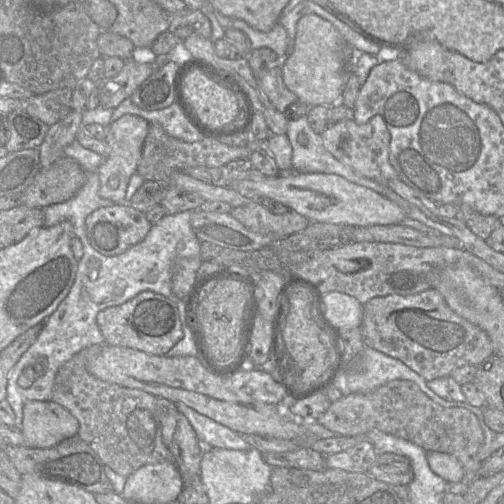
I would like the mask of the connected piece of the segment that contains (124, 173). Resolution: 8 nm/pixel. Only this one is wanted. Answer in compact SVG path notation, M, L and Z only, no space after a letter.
M125 114L106 128L105 142L108 145L108 156L104 158L97 170L100 180L99 196L122 204L130 177L136 173L141 159L143 144L147 136L149 123L136 115Z

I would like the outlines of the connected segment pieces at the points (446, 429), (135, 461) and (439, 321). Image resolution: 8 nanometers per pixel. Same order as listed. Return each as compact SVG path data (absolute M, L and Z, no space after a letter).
M392 380L368 393L353 393L342 396L316 419L317 423L339 436L350 437L377 429L393 436L410 441L422 447L426 452L436 451L453 455L463 465L465 477L460 482L468 485L476 479L481 463L478 451L484 441L483 430L477 417L465 408L446 408L432 401L418 385L409 380Z
M94 344L80 350L59 368L51 401L63 406L78 420L78 436L117 474L128 477L143 465L173 462L169 447L162 441L156 396L100 380L88 371L88 362L104 345Z
M434 288L412 295L387 295L370 299L363 305L360 331L364 345L400 360L426 382L449 377L456 368L464 365L478 366L494 353L488 334L457 315Z

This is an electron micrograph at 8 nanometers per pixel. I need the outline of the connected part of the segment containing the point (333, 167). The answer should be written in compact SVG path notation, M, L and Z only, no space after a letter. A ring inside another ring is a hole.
M307 116L300 117L296 120L291 120L287 122L287 137L291 143L293 154L292 154L292 169L295 173L323 173L323 174L337 174L348 181L369 188L374 192L380 194L381 196L391 200L392 202L396 203L399 207L401 207L406 214L407 218L411 218L417 220L427 227L435 229L439 231L442 235L445 236L452 236L453 232L450 228L445 225L442 225L429 217L427 217L420 209L416 206L412 205L405 199L401 198L398 194L396 194L393 190L391 190L386 185L378 184L377 182L370 180L366 177L363 177L352 170L350 167L344 165L343 163L339 162L333 155L328 152L325 147L323 146L322 138L320 134L315 133L309 126ZM303 134L307 138L306 146L301 145L298 142L298 135Z

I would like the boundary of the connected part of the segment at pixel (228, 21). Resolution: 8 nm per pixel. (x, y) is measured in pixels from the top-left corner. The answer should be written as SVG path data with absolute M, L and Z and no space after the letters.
M214 10L214 15L224 29L237 29L247 35L252 50L267 47L273 50L279 58L286 57L288 35L286 29L277 22L269 32L258 31L240 19L226 17Z

